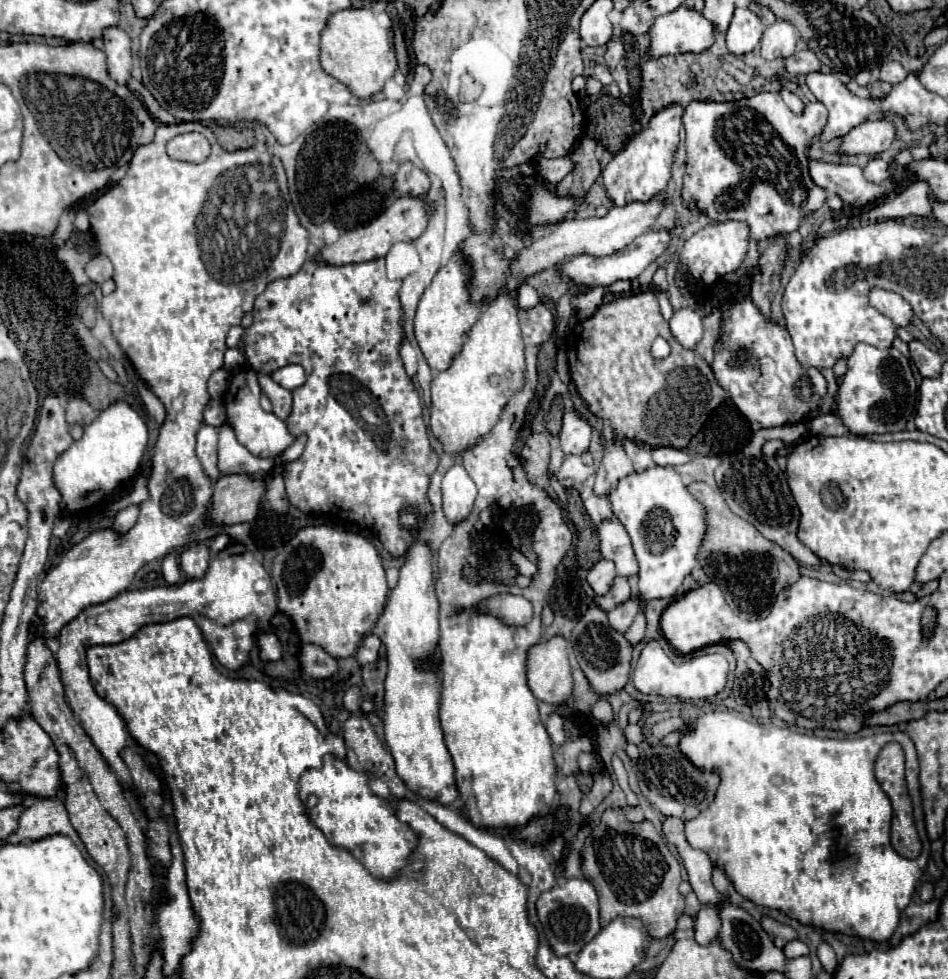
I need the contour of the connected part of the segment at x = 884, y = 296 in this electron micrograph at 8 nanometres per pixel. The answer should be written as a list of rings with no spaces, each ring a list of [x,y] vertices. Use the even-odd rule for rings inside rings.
[[[872,289],[870,293],[870,303],[876,307],[882,315],[890,317],[898,327],[908,327],[910,321],[914,319],[912,305],[902,299],[898,293],[892,291],[882,291],[882,289]]]

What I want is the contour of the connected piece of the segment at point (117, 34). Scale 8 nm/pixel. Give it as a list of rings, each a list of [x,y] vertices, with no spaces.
[[[110,27],[104,33],[104,53],[108,59],[108,73],[120,85],[128,85],[132,73],[130,37],[120,27]]]

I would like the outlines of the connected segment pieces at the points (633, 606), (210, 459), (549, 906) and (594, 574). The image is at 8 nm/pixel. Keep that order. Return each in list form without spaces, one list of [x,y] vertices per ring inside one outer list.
[[[630,599],[630,601],[614,607],[612,611],[608,611],[608,621],[616,631],[624,633],[632,625],[638,609],[640,609],[640,603],[636,599]]]
[[[202,425],[198,431],[198,445],[196,445],[196,455],[206,471],[206,475],[216,481],[220,477],[220,471],[216,467],[218,463],[218,455],[216,455],[216,447],[218,447],[218,431],[210,425]]]
[[[568,879],[564,885],[556,885],[550,891],[542,893],[536,901],[536,913],[546,941],[550,943],[554,953],[558,953],[558,957],[576,955],[582,945],[590,943],[600,931],[598,895],[588,879]]]
[[[600,559],[590,571],[588,571],[588,585],[594,589],[594,593],[598,597],[606,595],[614,583],[614,577],[616,577],[616,571],[614,571],[614,563],[612,561],[606,561],[606,559]]]

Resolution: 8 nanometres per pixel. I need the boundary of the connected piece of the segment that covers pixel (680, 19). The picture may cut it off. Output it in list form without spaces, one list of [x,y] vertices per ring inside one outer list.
[[[678,7],[654,19],[650,27],[648,55],[652,59],[678,53],[700,53],[714,43],[714,25],[698,11]]]

